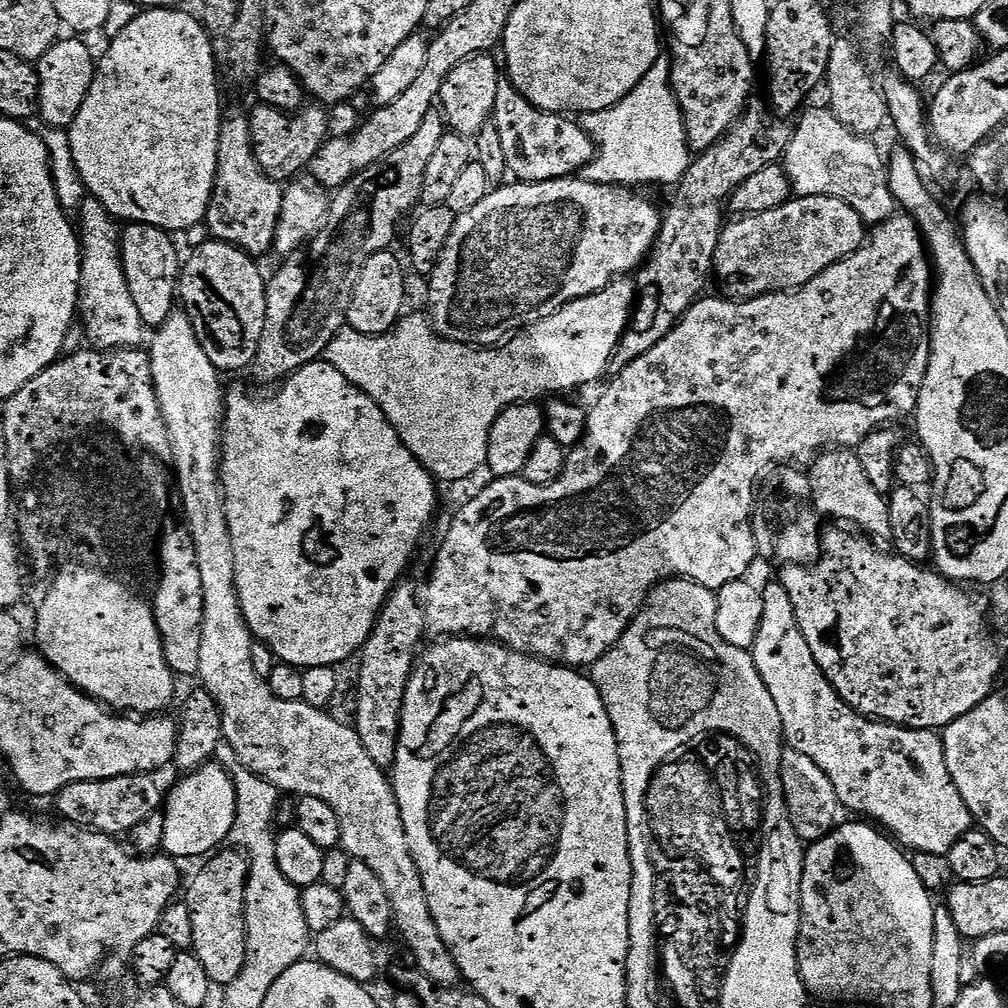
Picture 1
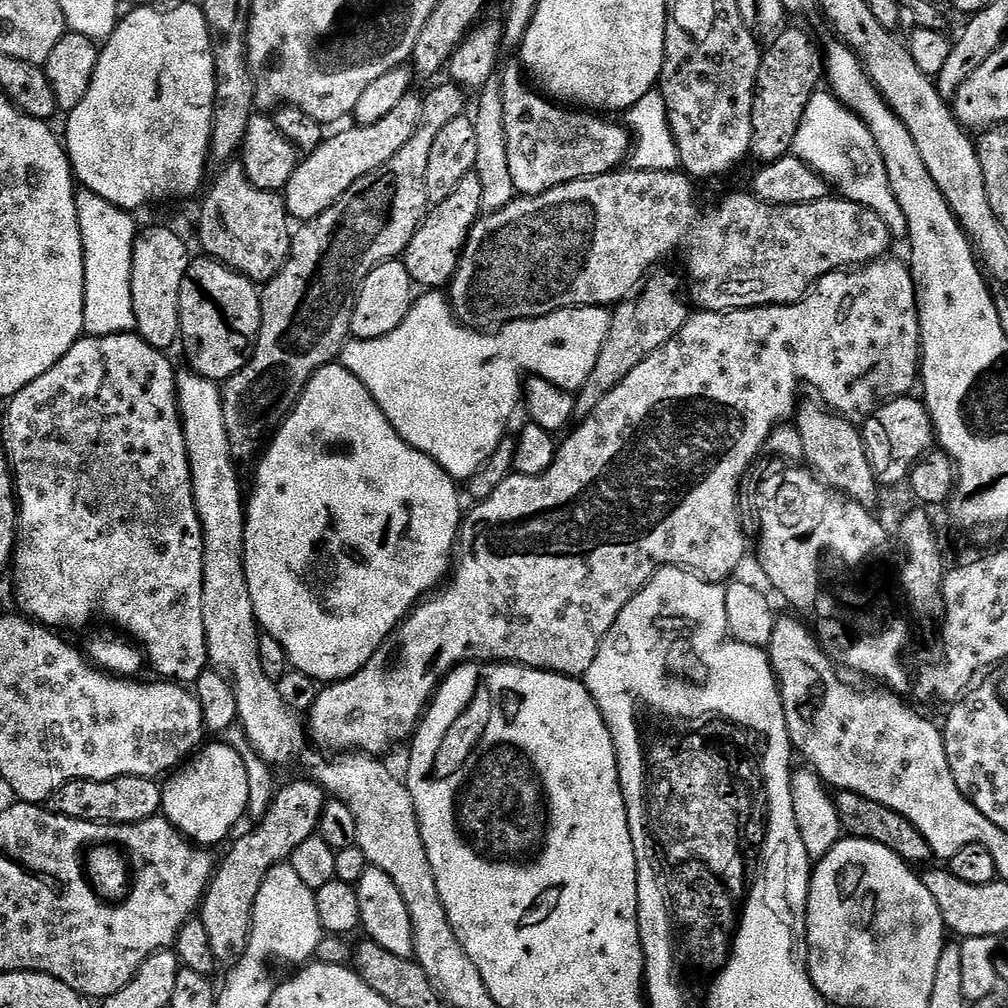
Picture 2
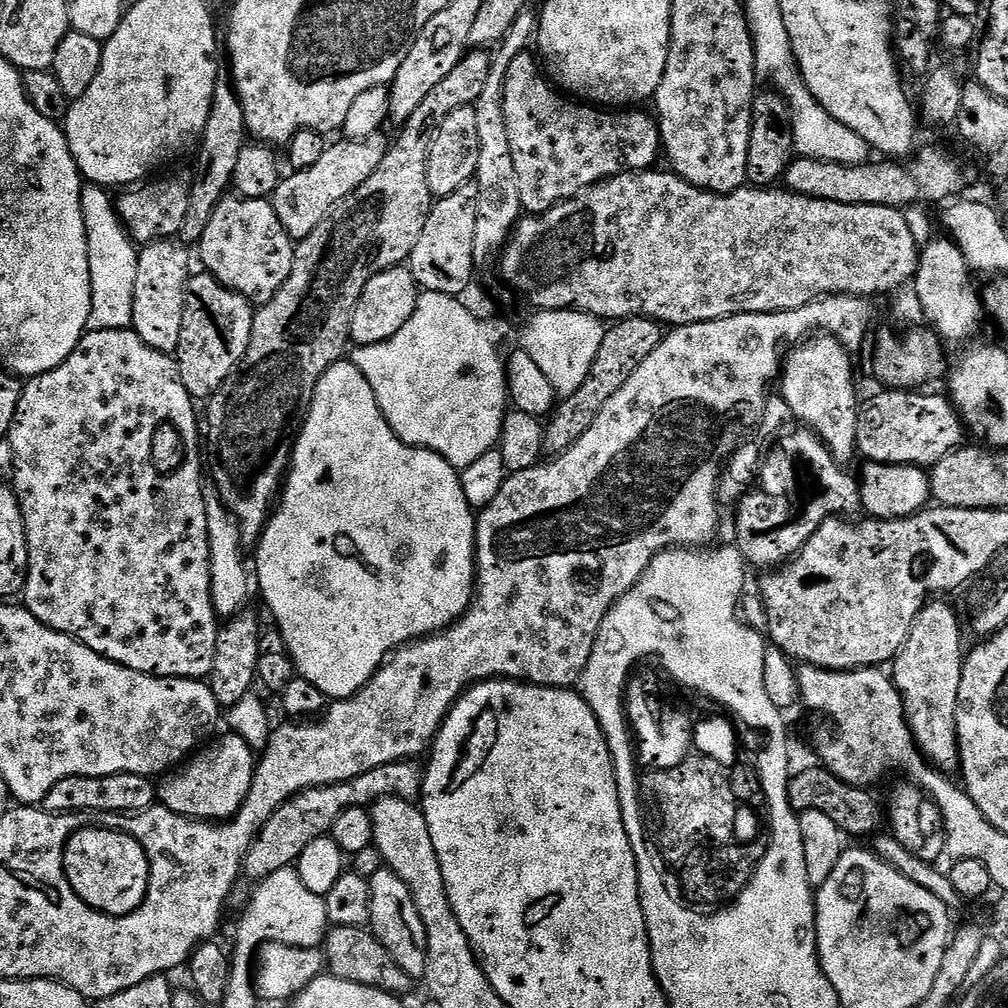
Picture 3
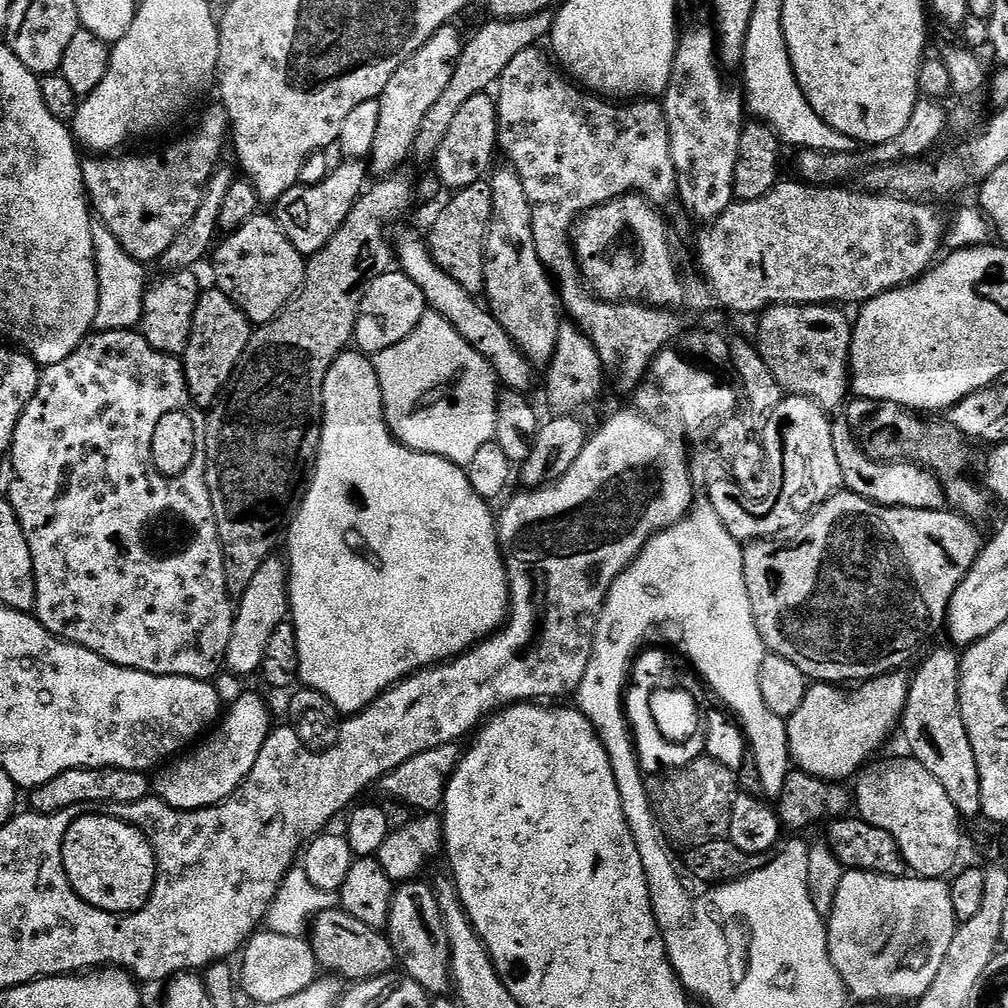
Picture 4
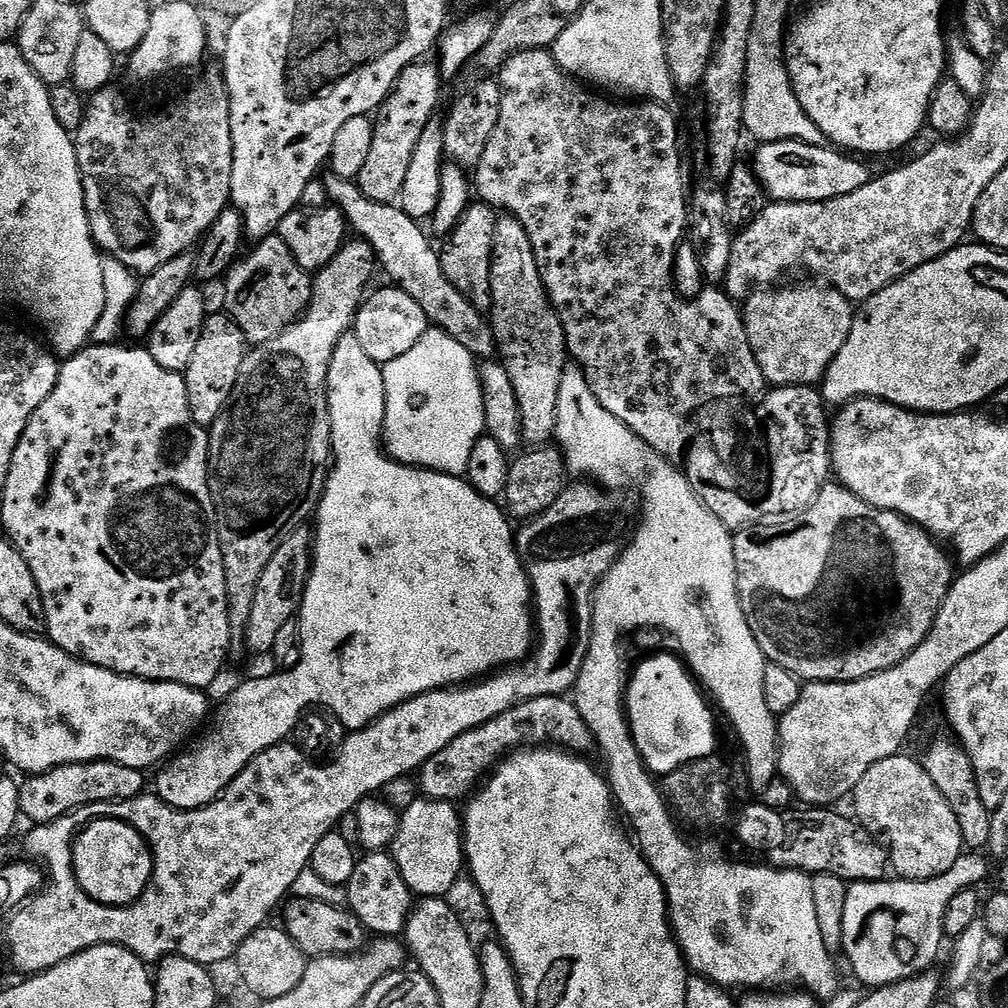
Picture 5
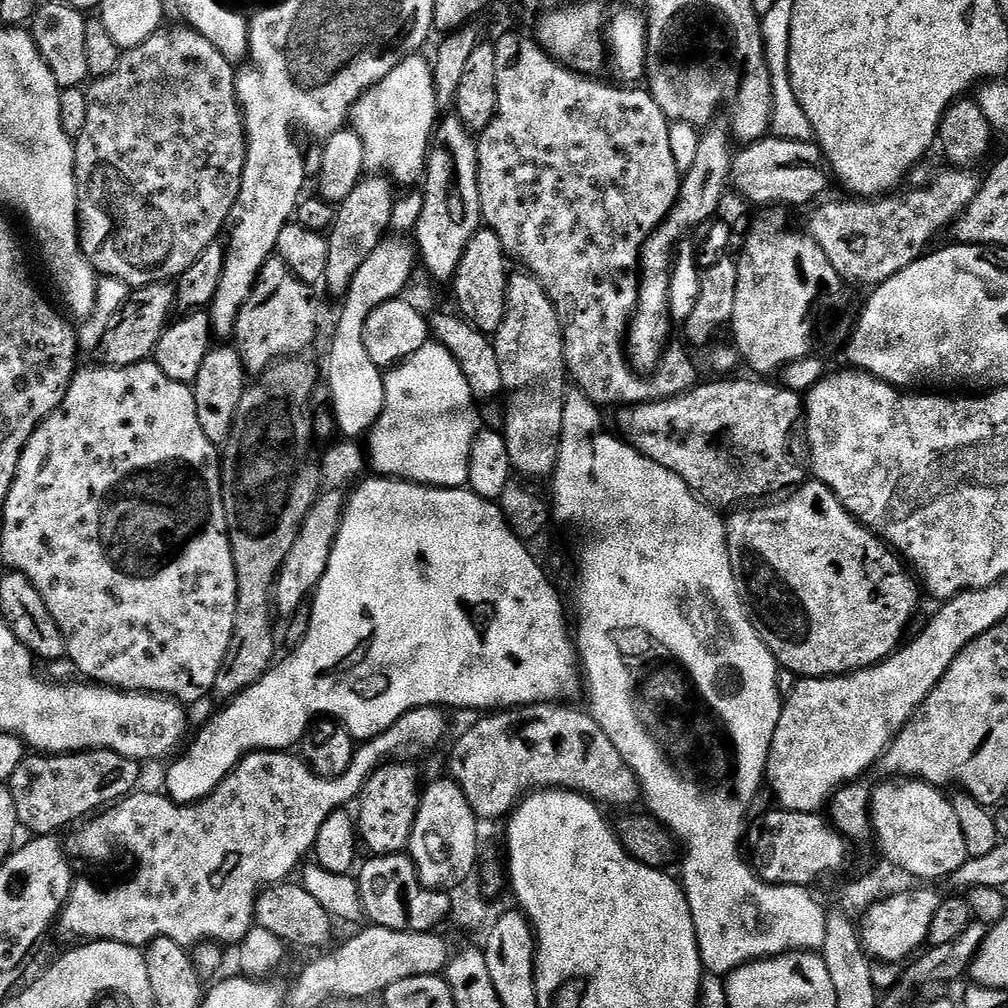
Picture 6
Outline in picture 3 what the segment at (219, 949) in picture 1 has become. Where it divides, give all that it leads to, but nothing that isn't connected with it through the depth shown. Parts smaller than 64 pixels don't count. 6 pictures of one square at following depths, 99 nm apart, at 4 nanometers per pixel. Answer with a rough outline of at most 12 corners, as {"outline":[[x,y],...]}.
{"outline":[[412,758],[324,784],[274,810],[244,859],[263,882],[295,865],[346,810],[419,801]]}

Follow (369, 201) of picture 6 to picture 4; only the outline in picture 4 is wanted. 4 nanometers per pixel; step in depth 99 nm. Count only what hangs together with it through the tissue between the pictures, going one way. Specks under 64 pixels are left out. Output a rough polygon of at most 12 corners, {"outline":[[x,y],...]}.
{"outline":[[440,27],[379,98],[373,177],[413,159],[422,121],[466,43]]}

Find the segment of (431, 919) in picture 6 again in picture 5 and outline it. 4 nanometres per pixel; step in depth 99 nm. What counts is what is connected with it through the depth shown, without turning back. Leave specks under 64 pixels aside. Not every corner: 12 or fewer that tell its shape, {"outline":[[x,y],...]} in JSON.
{"outline":[[387,851],[361,855],[347,907],[369,933],[407,929],[414,893]]}

